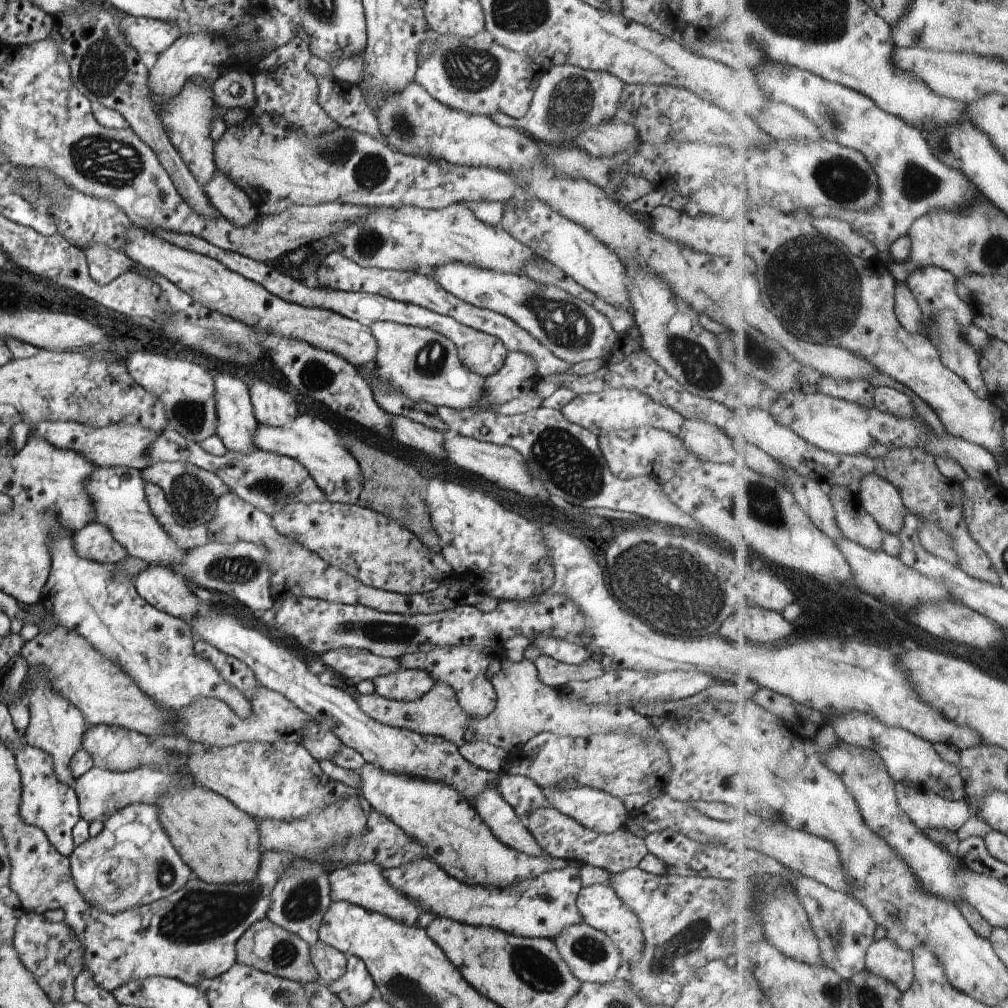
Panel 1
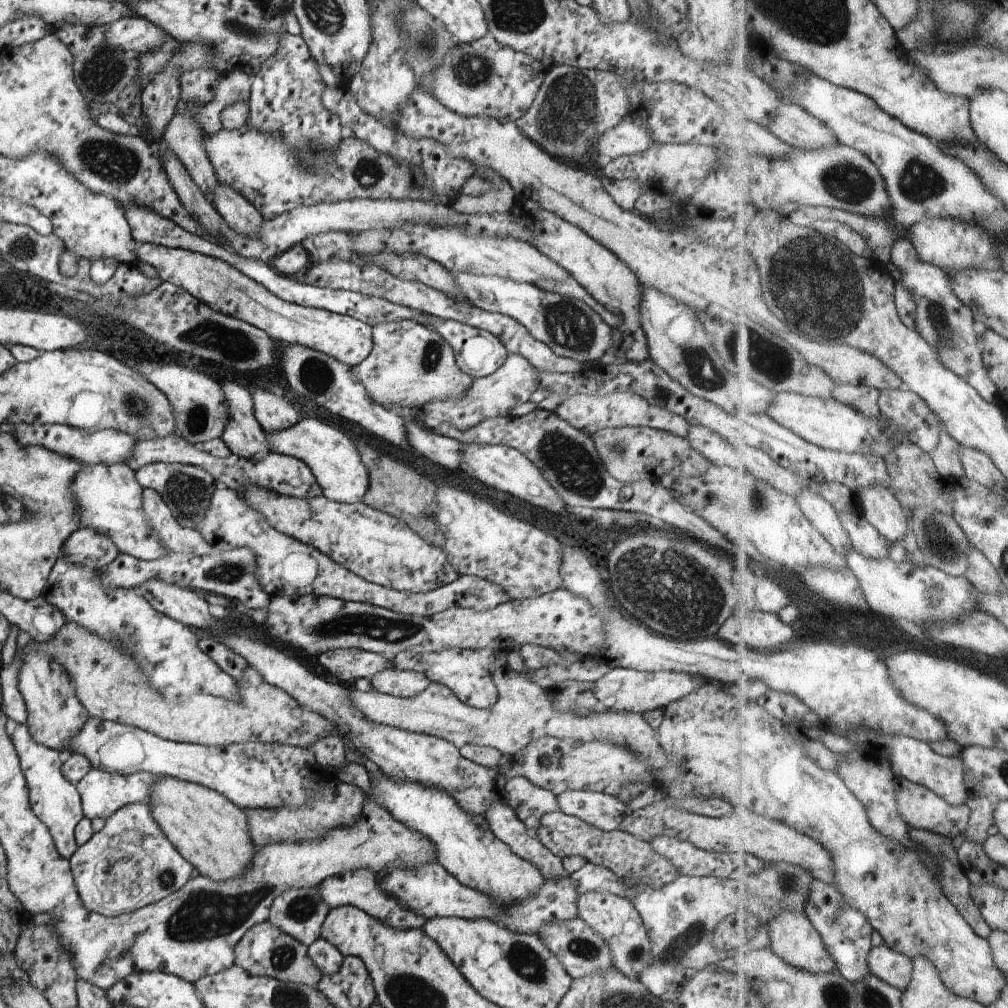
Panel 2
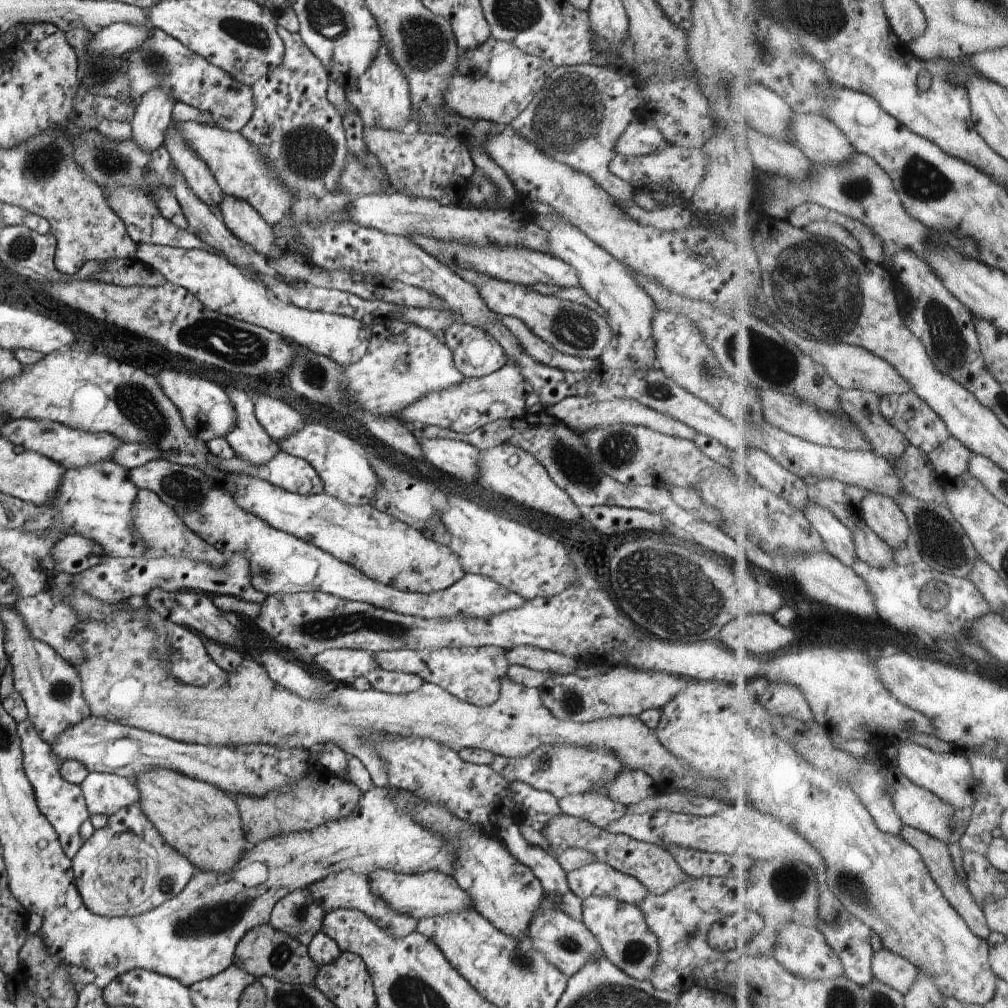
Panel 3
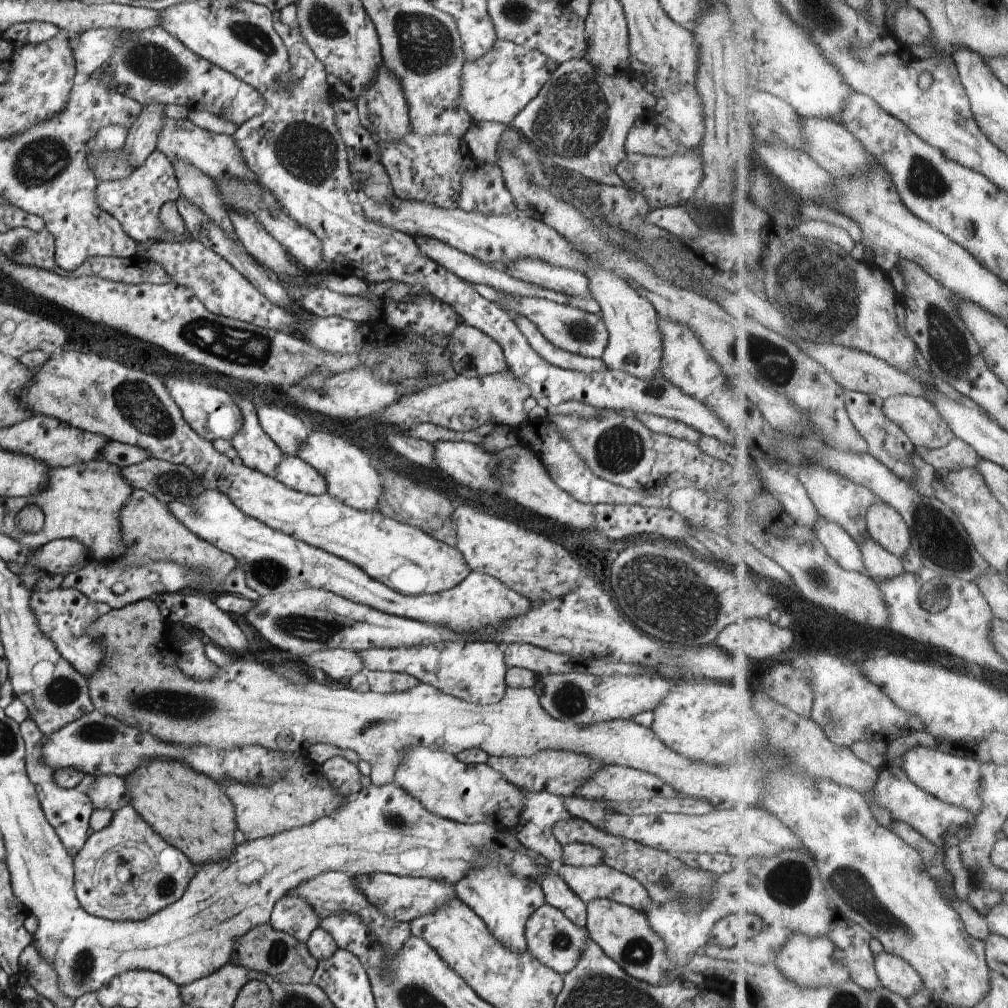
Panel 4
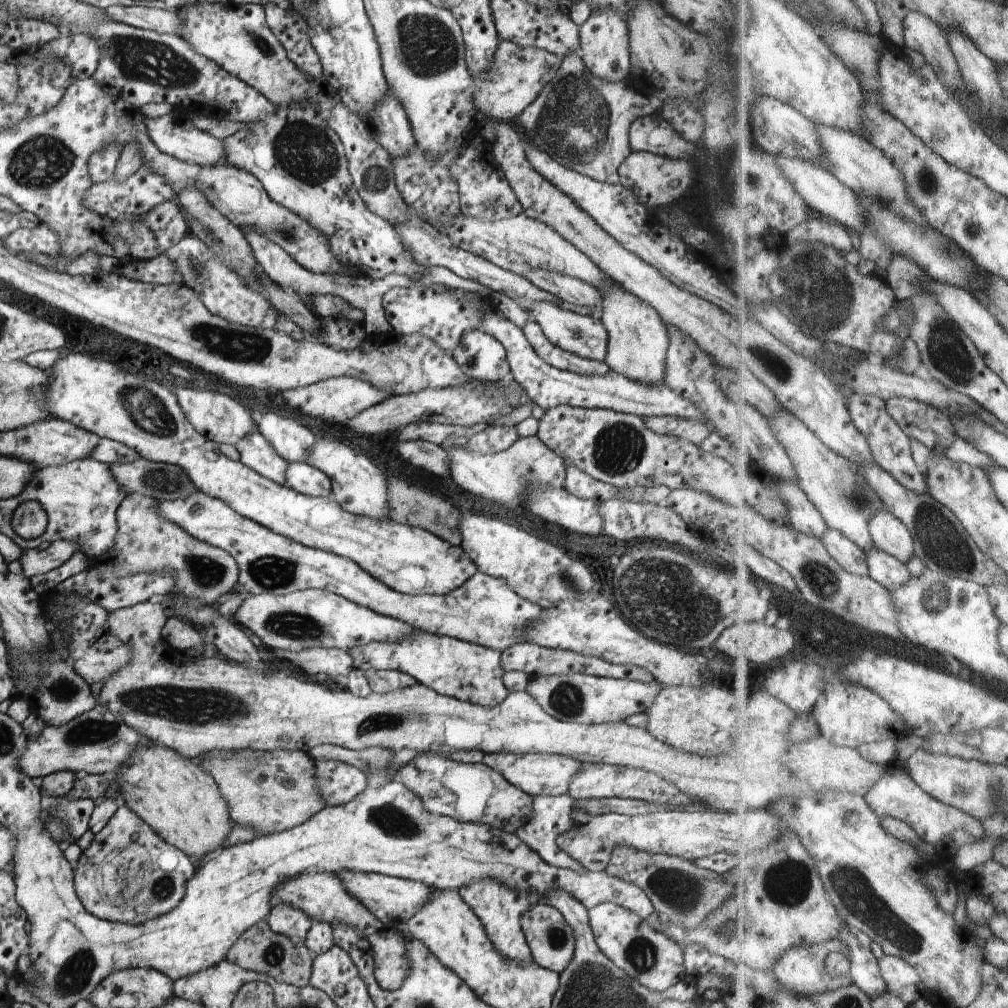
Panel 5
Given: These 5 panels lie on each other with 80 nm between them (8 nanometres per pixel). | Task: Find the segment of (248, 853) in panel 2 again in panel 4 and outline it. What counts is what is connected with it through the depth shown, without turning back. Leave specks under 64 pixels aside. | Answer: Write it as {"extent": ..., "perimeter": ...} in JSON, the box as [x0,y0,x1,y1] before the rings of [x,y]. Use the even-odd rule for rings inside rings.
{"extent":[123,758,237,865],"perimeter":[[[165,758],[143,760],[131,774],[123,777],[123,782],[129,794],[128,805],[135,808],[163,842],[177,848],[193,865],[221,862],[233,854],[237,830],[235,810],[222,785],[189,770],[181,762]]]}

